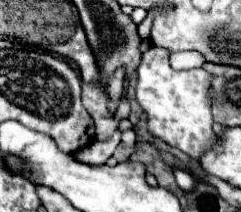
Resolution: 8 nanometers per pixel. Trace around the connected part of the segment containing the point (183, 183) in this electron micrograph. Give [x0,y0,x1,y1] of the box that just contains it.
[175,169,195,191]

